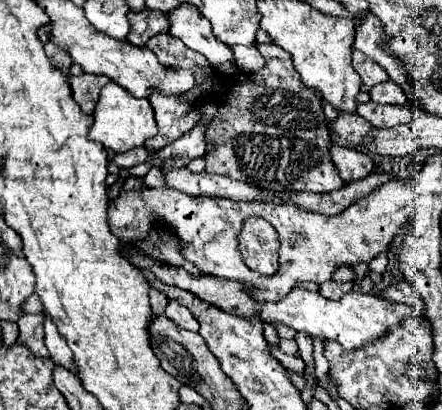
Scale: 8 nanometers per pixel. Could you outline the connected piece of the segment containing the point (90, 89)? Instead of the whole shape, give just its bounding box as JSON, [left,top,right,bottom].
[69,74,107,114]

